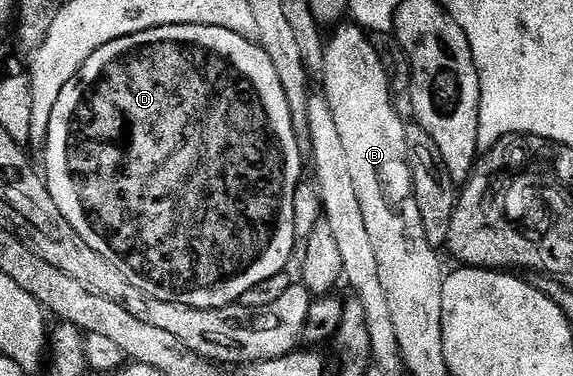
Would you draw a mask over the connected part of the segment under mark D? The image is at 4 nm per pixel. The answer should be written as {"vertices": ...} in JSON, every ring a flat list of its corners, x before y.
{"vertices":[[207,25,156,27,148,31,140,31,136,35,121,37,104,47,100,47,100,51,93,53,82,64,81,71,70,80,68,87,64,87,64,91,60,91,60,99,56,99,56,107,52,111,52,123,48,127,48,135,44,146,44,152,46,152,44,180,50,189,52,199,56,199,56,207,60,207,64,219,68,219,68,223,72,223,76,235,80,235,80,239,84,239,84,243,88,243,88,247,92,247,92,251,97,251,101,257,108,259,108,263,112,263,112,267,119,269,124,274,124,279,128,279,128,283,132,283,132,287,136,287,156,299,164,299,168,303,184,303,188,307,200,307,201,309,219,309,225,305,238,303,246,291,250,291,252,287,256,287,258,283,270,279,277,273,283,272,287,268,286,264,292,261,294,257,296,234,294,232,292,207,294,206,294,195,303,180,302,161,304,165,304,153,303,150,301,153,298,147,298,140,300,139,293,127,284,87,281,86,280,78,272,65,272,60,262,50,257,40,241,37,236,35,236,31,228,31,224,27,208,27]]}

